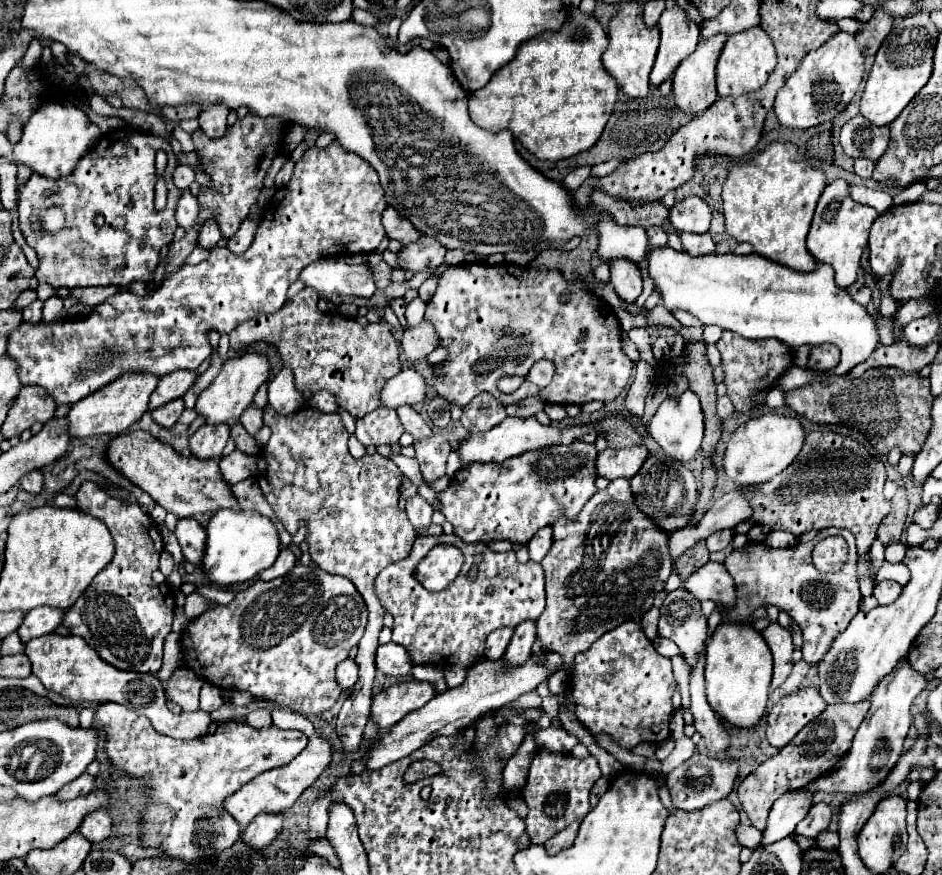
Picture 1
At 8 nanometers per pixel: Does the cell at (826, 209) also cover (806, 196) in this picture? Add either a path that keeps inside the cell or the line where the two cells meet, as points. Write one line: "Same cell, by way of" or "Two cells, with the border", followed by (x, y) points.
Two cells, with the border (819, 263), (809, 253), (806, 240), (819, 197), (823, 189), (828, 185), (828, 182)

